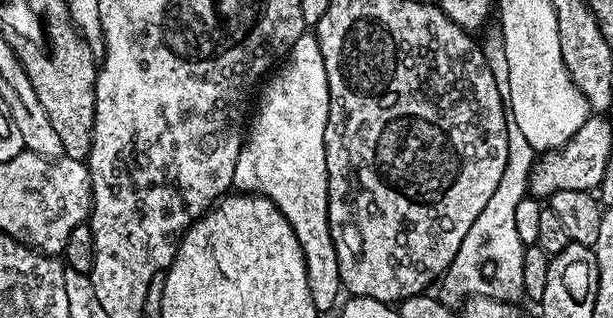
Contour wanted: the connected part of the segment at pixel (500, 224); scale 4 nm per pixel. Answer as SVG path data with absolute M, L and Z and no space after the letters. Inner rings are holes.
M513 118L507 119L506 137L508 138L508 162L504 166L500 186L496 186L492 198L488 198L488 206L480 210L480 218L472 222L472 230L464 234L464 242L460 242L460 250L456 258L444 273L451 301L462 302L467 299L468 294L477 294L488 296L492 300L514 302L517 301L517 296L523 295L522 253L524 245L516 232L516 206L519 206L522 198L527 195L530 173L536 163L536 153L528 142L528 138L524 138L520 126L516 126Z

